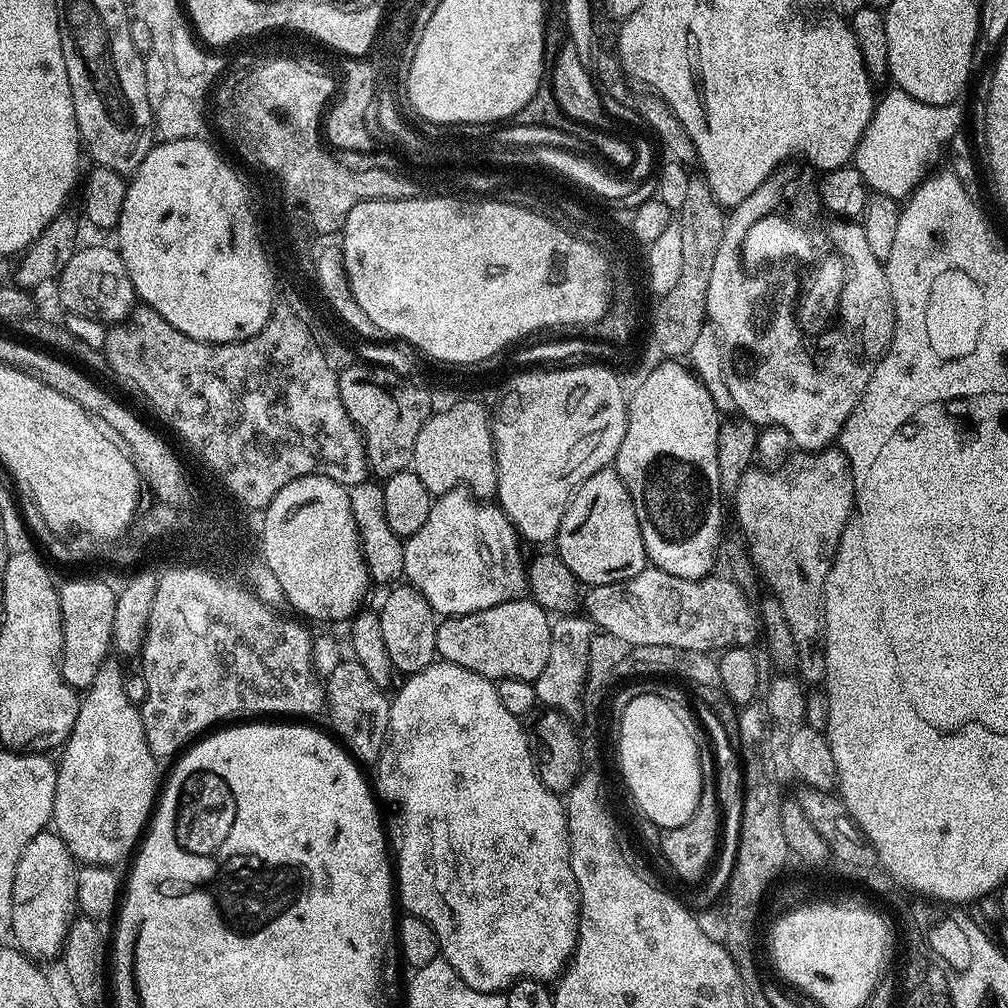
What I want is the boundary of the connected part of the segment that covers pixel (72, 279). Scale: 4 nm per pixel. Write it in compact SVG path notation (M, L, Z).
M100 244L93 248L77 247L70 262L66 262L60 272L59 284L60 304L66 311L84 320L97 320L103 326L123 324L138 307L138 297L130 282L130 274L115 247L103 248Z

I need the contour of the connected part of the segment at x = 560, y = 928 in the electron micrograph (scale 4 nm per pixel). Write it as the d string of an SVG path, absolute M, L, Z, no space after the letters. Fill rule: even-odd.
M433 662L421 672L409 675L404 682L405 684L397 690L396 696L394 694L391 697L387 740L374 764L375 791L383 803L385 800L396 807L396 824L400 827L400 864L398 860L398 867L394 872L398 881L399 907L401 904L405 913L431 924L440 943L443 959L448 960L450 966L454 966L454 970L462 978L462 982L466 982L466 986L474 990L499 993L511 988L518 980L555 981L572 959L580 925L580 895L570 862L572 851L568 841L568 813L565 801L540 781L525 725L521 717L510 714L502 707L493 681L457 664Z

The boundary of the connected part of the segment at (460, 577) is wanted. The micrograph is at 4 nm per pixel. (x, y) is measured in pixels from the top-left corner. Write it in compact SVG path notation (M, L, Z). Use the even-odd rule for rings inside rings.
M454 488L444 496L433 499L430 515L422 530L404 540L403 579L420 592L437 617L474 614L507 600L515 600L525 591L526 560L520 557L519 543L521 541L512 523L499 506L475 499L465 488Z

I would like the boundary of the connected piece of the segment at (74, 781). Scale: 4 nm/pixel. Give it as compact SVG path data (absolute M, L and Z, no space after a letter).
M114 654L104 659L97 677L81 697L78 717L57 767L52 824L73 857L87 865L114 866L131 855L149 823L160 790L160 766L146 742L140 709L126 697L125 675L119 660Z

